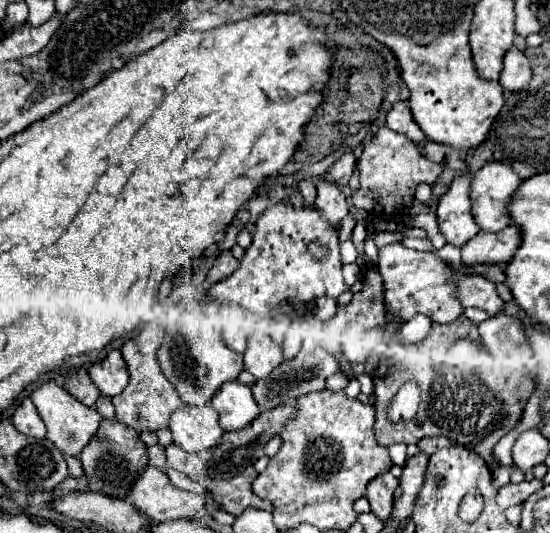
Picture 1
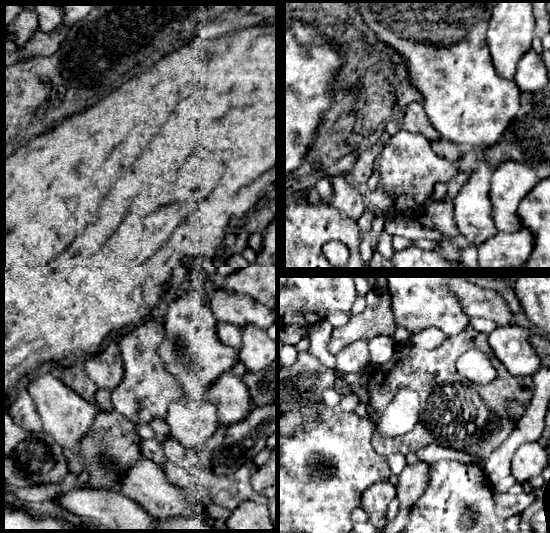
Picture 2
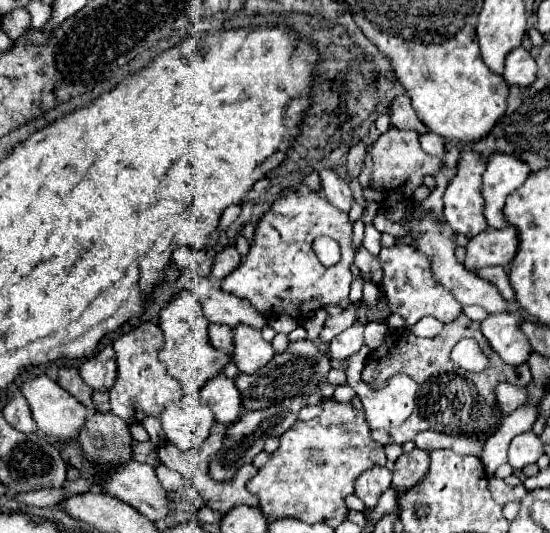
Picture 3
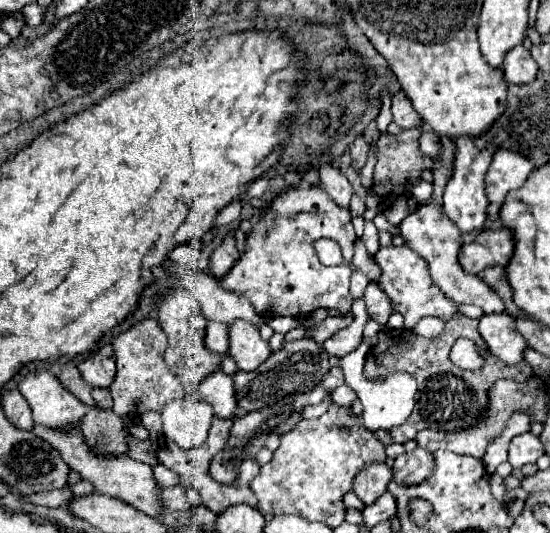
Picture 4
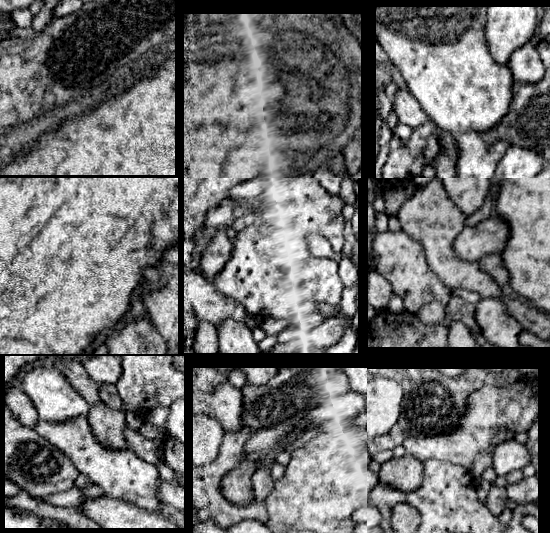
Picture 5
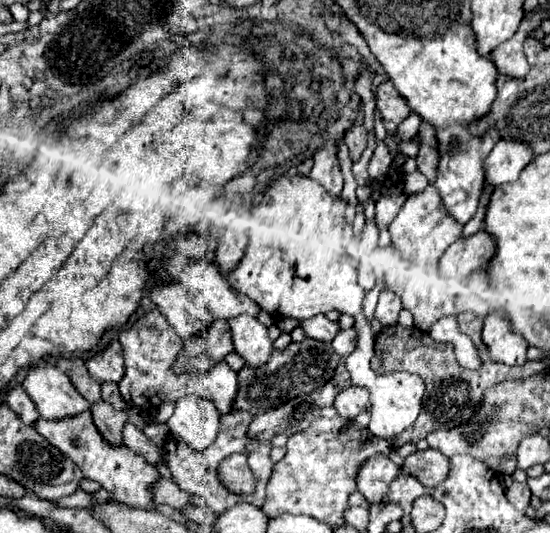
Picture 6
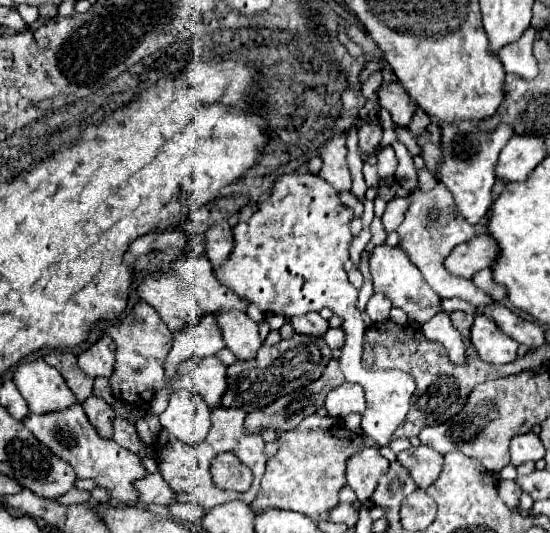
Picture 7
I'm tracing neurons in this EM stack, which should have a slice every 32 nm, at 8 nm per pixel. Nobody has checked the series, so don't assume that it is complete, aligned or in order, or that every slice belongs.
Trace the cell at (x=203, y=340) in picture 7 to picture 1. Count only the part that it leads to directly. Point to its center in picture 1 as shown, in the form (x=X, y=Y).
(x=236, y=339)

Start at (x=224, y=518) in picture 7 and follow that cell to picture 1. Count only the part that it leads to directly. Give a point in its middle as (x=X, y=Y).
(x=254, y=528)

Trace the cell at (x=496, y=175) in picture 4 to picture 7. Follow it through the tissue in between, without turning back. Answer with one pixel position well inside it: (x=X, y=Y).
(x=524, y=152)

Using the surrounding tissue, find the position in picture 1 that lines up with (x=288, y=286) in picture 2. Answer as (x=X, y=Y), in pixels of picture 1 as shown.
(x=277, y=275)

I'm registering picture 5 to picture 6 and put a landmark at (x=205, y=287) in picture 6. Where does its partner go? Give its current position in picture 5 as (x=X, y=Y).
(x=189, y=288)

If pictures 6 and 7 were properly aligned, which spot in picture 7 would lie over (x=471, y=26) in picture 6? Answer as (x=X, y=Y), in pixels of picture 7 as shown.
(x=480, y=28)

